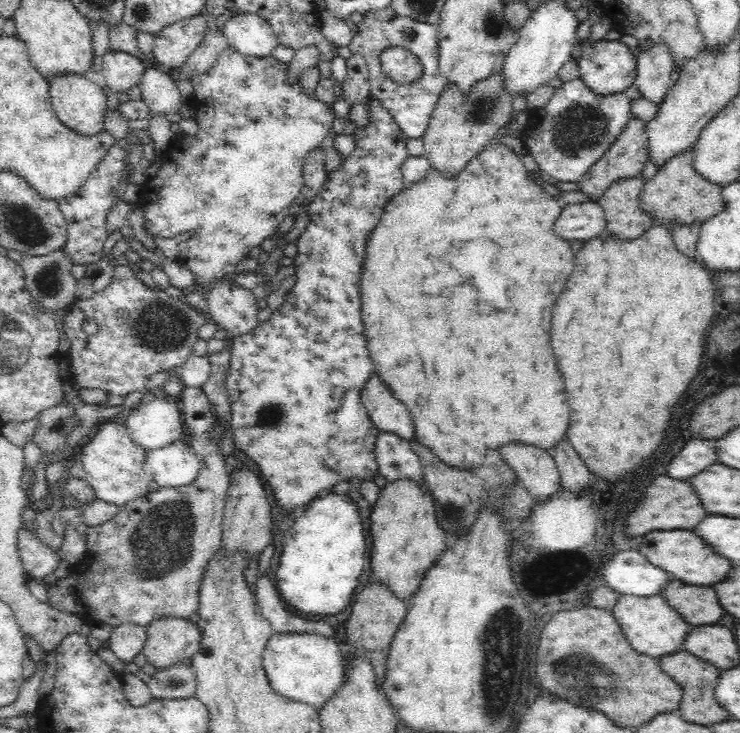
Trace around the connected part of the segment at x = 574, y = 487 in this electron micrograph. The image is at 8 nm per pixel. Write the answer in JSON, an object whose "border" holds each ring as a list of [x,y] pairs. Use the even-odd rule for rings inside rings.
{"border":[[[564,436],[558,444],[554,444],[550,453],[557,465],[561,486],[570,492],[582,492],[582,488],[586,488],[586,484],[590,482],[590,472],[578,458],[578,454],[574,454],[568,438]]]}

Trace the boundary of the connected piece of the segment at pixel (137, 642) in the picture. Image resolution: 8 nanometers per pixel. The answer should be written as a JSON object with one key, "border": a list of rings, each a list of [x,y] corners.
{"border":[[[122,622],[112,627],[109,638],[109,649],[125,664],[129,664],[139,653],[147,641],[147,627],[135,622]]]}

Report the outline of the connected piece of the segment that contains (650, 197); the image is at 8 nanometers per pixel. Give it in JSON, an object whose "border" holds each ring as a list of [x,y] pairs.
{"border":[[[695,146],[678,152],[658,168],[658,173],[646,182],[642,193],[639,195],[640,207],[644,213],[650,213],[656,217],[657,224],[670,222],[678,224],[692,224],[692,222],[704,222],[712,216],[723,212],[724,200],[723,188],[716,183],[706,180],[696,171],[693,165]]]}

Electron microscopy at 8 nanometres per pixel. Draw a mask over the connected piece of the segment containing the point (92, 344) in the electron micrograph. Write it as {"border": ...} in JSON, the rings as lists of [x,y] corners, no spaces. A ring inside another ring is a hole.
{"border":[[[119,265],[113,270],[112,282],[90,298],[76,299],[64,322],[71,347],[64,359],[63,382],[72,393],[80,388],[104,390],[110,396],[126,396],[143,391],[139,403],[156,399],[147,388],[150,376],[162,370],[179,370],[194,355],[198,329],[209,320],[205,312],[196,310],[183,296],[172,297],[162,291],[153,292],[136,276],[134,270]],[[86,320],[98,322],[99,330],[88,335],[83,329]]]}

